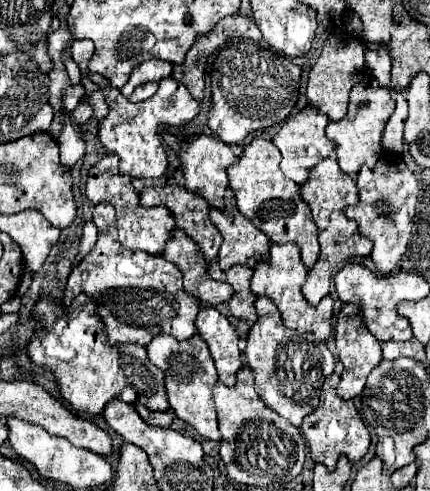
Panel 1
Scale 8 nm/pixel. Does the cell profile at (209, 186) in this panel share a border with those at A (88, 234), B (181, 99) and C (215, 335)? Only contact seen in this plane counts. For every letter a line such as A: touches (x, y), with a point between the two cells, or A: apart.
A: apart
B: touches (162, 136)
C: apart

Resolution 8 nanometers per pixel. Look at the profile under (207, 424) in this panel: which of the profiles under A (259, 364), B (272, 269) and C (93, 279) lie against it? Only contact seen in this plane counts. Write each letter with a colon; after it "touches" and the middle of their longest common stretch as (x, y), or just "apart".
A: apart
B: apart
C: touches (172, 337)

